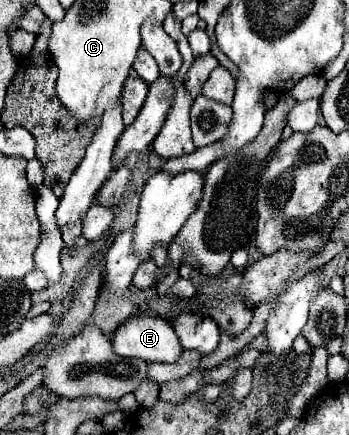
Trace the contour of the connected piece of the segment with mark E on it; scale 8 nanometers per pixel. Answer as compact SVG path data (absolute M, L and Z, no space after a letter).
M130 317L112 335L112 351L120 357L144 359L146 363L172 363L182 355L180 341L172 329L172 323L164 317Z

